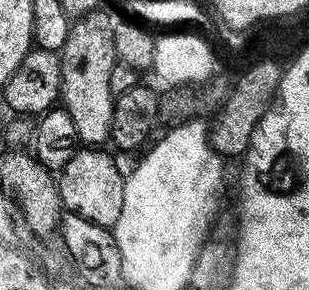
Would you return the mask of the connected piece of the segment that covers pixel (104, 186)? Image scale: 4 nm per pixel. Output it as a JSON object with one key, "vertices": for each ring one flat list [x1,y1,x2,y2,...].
{"vertices":[[97,146,78,147,77,153,59,170,56,177,61,206,65,212,74,212,87,222,95,222,95,226,113,228,119,222,119,214,123,211,123,190,126,173,111,157]]}

